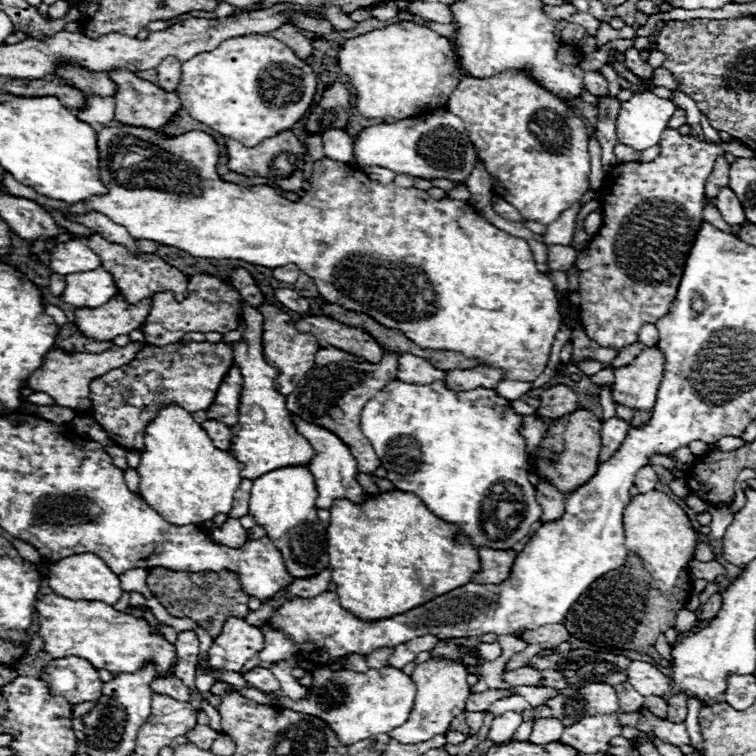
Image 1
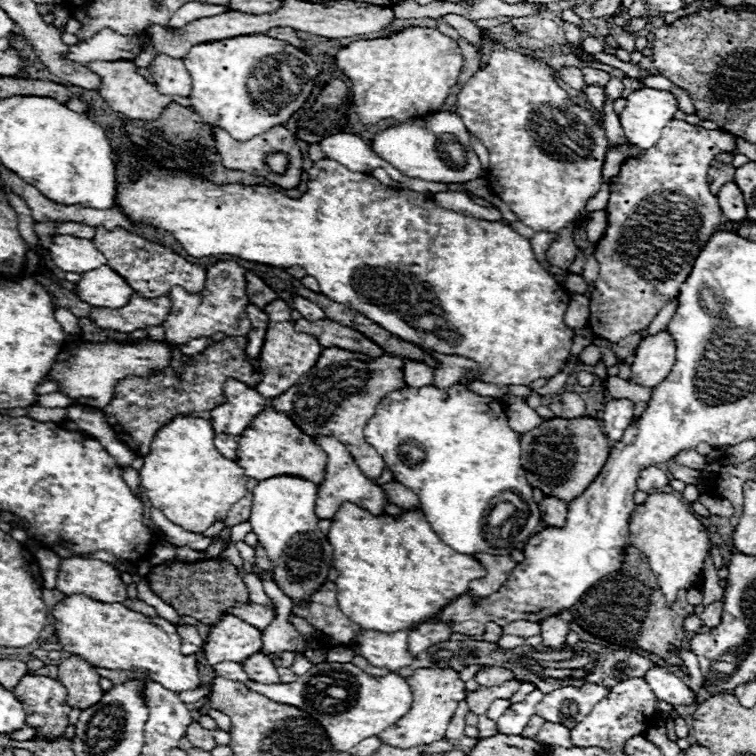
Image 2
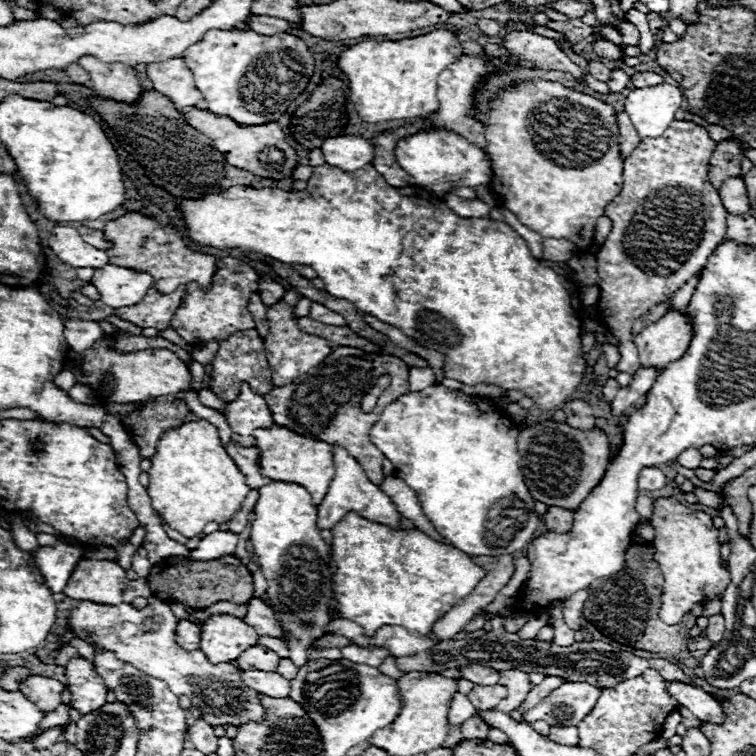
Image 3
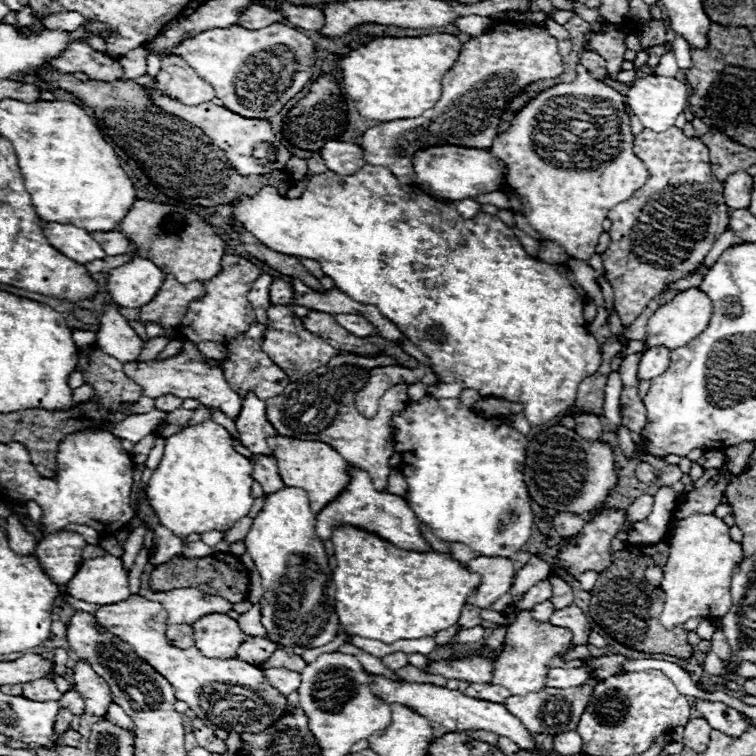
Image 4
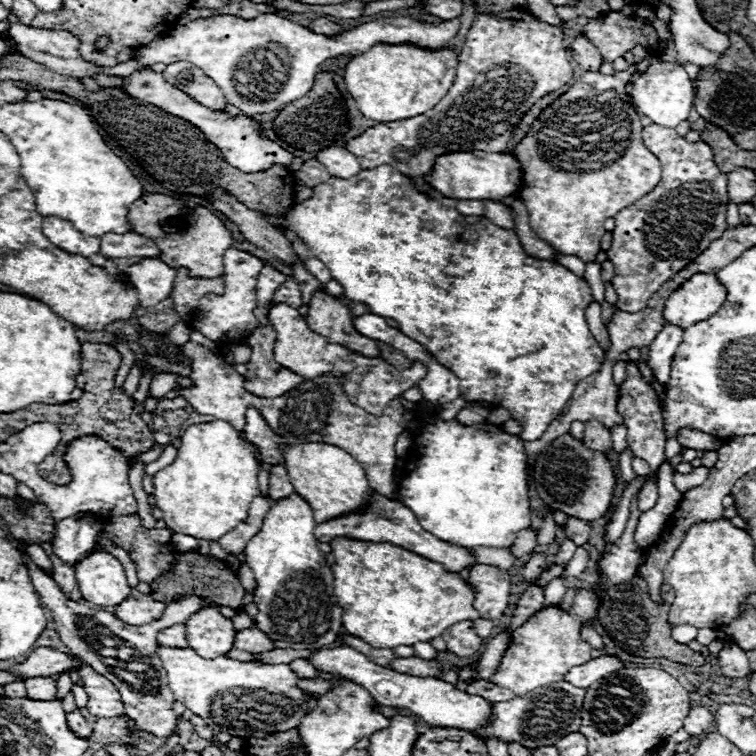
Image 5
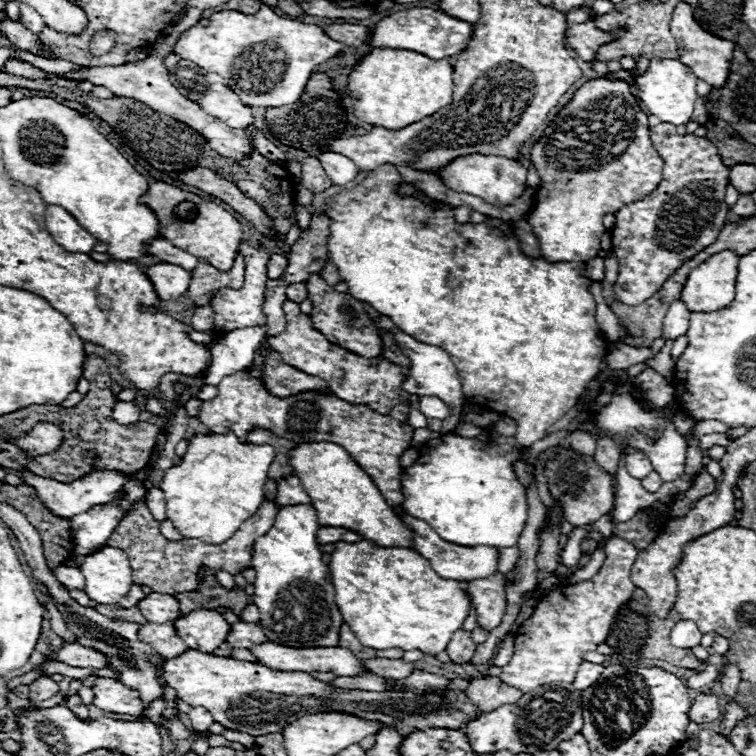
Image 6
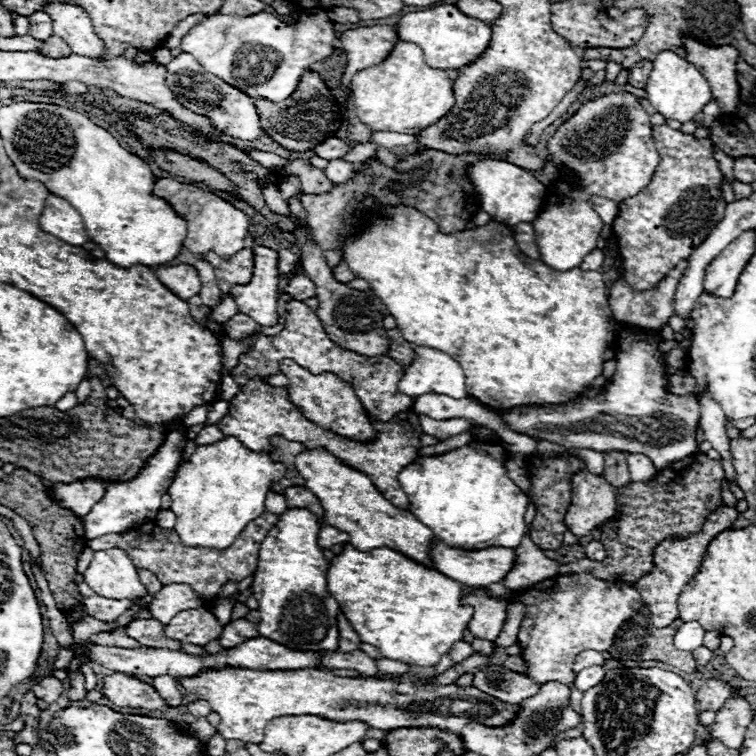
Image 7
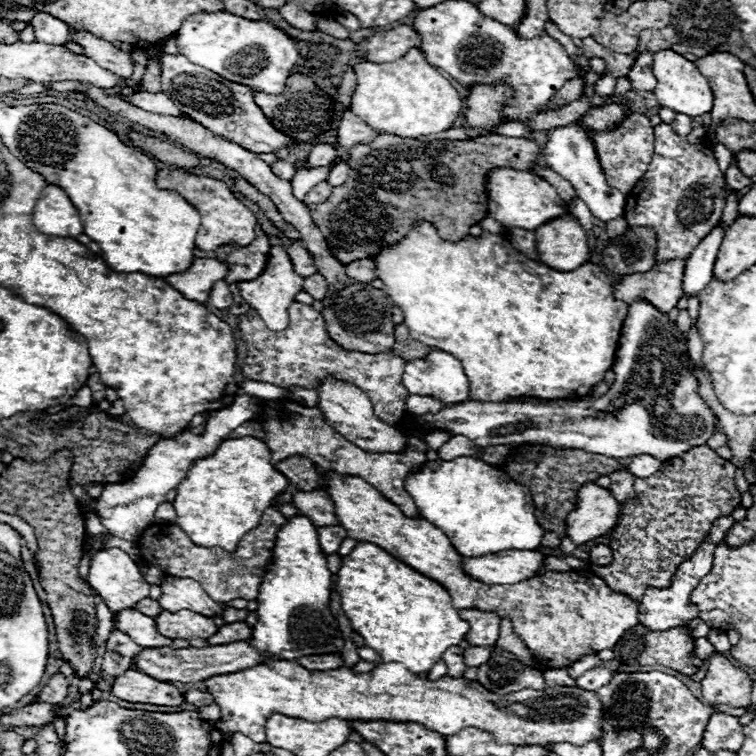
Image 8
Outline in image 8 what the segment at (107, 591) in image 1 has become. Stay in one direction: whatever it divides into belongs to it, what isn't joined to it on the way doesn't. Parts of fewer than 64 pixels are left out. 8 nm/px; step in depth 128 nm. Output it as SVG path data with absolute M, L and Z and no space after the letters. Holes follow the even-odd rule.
M110 548L110 550L98 550L92 556L90 562L90 572L88 572L88 582L94 586L94 590L102 596L106 606L112 612L118 612L122 608L134 608L140 600L150 596L150 584L144 580L140 568L136 562L120 548Z

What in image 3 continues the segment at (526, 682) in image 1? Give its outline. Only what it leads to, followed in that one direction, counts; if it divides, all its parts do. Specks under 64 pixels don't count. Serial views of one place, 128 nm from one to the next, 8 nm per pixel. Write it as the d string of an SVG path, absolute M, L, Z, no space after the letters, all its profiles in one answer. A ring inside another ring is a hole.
M480 664L464 666L460 672L462 672L464 680L470 680L480 686L494 686L494 684L498 684L498 678L500 678L498 670L490 670Z

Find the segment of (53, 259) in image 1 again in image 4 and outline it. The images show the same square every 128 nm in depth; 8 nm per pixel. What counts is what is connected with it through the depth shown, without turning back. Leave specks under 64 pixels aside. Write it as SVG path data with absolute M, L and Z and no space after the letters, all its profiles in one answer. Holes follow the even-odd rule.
M46 222L44 236L48 242L62 252L64 256L76 260L78 264L88 264L92 260L104 260L106 254L98 246L98 242L82 228L76 228L72 224L58 224L58 222Z

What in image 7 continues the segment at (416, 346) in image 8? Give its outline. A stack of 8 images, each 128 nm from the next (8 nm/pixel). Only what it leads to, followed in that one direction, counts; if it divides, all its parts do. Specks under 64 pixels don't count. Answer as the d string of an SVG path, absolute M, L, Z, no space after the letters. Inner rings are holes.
M398 328L390 330L388 332L388 338L390 338L390 348L388 348L388 356L394 358L398 364L402 366L408 366L414 362L416 358L416 352L412 348L412 344L402 336L402 332Z

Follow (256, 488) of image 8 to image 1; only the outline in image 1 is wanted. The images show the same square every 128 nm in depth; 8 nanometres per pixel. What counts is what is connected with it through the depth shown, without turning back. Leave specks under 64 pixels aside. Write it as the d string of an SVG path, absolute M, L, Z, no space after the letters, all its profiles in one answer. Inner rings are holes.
M178 406L160 410L148 424L140 466L136 470L140 474L140 490L146 504L150 504L166 522L176 526L202 524L216 514L228 514L242 482L242 464L228 452L218 450L206 430Z

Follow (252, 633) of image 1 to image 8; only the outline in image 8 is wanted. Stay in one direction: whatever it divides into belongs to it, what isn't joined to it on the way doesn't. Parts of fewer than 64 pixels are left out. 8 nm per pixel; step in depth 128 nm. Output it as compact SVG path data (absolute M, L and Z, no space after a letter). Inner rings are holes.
M162 610L156 618L156 630L166 636L166 638L210 638L216 634L218 626L214 624L212 618L190 612L190 610L178 610L178 612L168 612Z

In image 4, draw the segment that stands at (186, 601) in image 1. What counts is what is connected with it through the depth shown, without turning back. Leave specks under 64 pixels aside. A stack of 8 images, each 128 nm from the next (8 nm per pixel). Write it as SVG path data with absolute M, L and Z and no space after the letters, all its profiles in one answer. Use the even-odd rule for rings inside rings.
M174 556L172 560L158 564L150 576L150 588L154 592L168 592L174 588L198 588L206 594L218 594L226 598L228 602L236 604L244 600L244 594L248 590L248 578L246 578L246 568L242 570L230 570L226 558L216 558L216 556L206 556L206 558L184 558L184 556ZM244 574L244 576L236 576Z

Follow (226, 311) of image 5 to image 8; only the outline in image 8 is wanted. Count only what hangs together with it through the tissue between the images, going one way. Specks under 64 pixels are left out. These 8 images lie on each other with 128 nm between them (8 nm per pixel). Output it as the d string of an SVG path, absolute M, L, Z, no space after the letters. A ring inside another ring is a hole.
M274 246L270 250L270 260L268 260L264 272L258 278L254 278L254 280L240 282L238 288L240 288L242 298L254 310L258 310L258 314L266 322L266 326L270 330L274 330L274 332L280 332L280 330L288 328L288 306L296 300L296 294L302 292L302 282L304 282L304 278L294 272L294 266L290 262L288 252L282 246Z

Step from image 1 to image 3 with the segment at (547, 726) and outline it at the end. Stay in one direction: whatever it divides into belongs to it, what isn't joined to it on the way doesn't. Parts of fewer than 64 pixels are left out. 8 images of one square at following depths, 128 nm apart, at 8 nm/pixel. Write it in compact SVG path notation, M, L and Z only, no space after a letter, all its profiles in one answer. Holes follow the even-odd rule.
M550 728L552 742L564 744L564 746L578 746L578 730L576 728Z

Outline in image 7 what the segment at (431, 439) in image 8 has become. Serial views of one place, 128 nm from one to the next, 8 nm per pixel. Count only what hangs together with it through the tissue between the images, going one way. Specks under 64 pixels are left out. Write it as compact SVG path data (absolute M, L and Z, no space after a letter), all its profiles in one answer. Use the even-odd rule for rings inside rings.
M420 416L420 426L424 430L424 434L434 436L438 440L446 440L452 438L464 430L470 428L470 420L466 418L450 418L450 420L432 420L428 416Z

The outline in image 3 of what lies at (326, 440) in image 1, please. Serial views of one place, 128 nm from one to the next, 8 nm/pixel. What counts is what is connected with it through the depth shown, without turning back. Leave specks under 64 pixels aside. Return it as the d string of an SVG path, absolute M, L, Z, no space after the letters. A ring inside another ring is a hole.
M332 446L334 450L334 466L336 466L336 474L334 480L330 484L330 490L326 494L326 498L322 500L322 504L318 504L318 528L320 530L330 530L334 524L338 524L338 520L342 520L348 512L356 512L362 518L370 520L370 522L378 522L384 524L388 528L394 530L402 530L400 526L400 512L396 508L396 504L392 502L390 496L386 496L380 486L372 484L366 476L366 472L362 470L362 466L340 446Z

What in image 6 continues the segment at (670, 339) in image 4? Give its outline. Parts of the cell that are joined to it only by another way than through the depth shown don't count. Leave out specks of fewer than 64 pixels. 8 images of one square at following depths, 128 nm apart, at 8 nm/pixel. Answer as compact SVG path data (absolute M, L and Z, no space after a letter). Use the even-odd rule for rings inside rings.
M722 250L706 260L698 270L692 270L680 294L690 312L708 312L726 308L734 300L740 256L732 250Z

